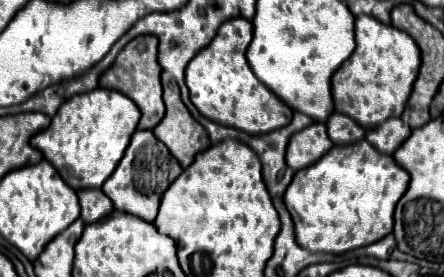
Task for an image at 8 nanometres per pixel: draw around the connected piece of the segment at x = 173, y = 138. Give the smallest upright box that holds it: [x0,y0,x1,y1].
[152,71,210,167]

